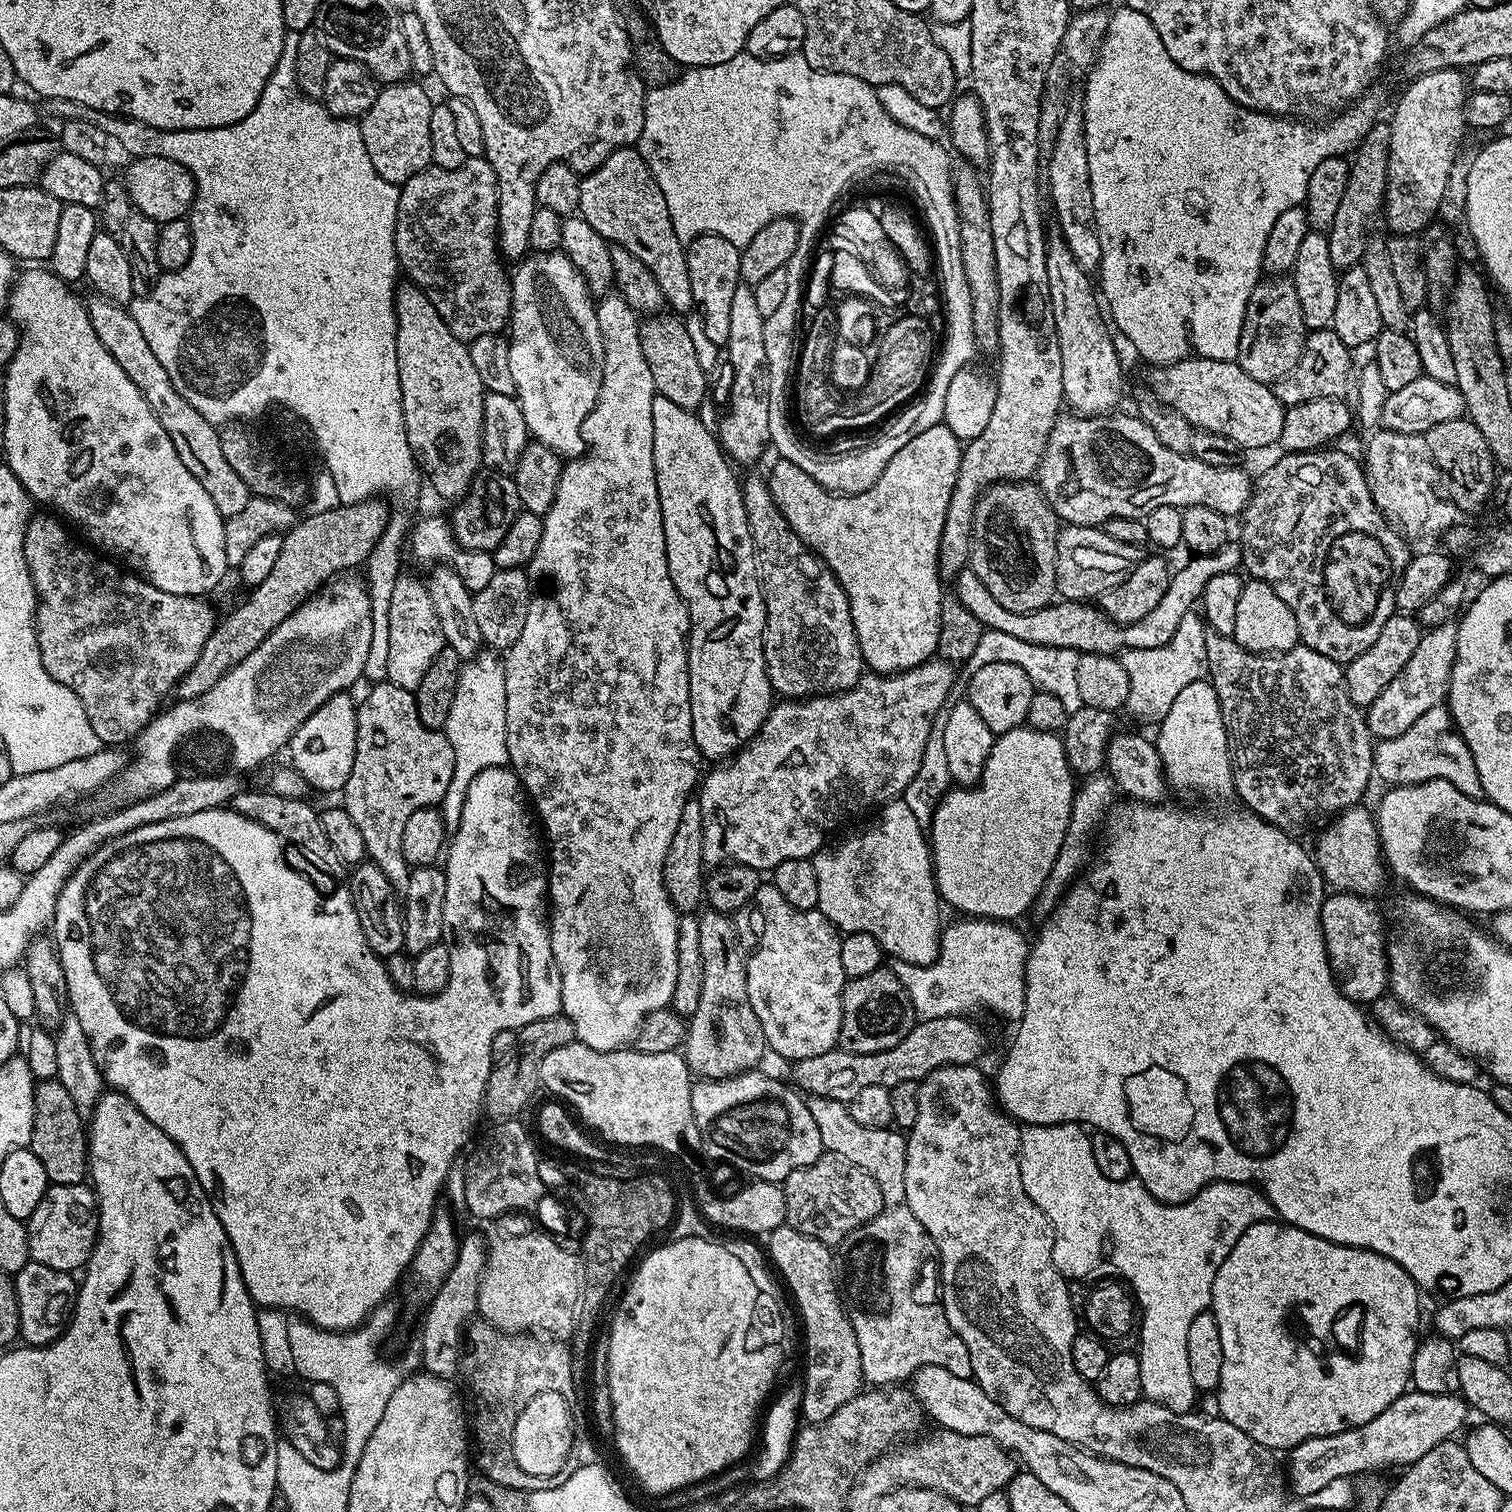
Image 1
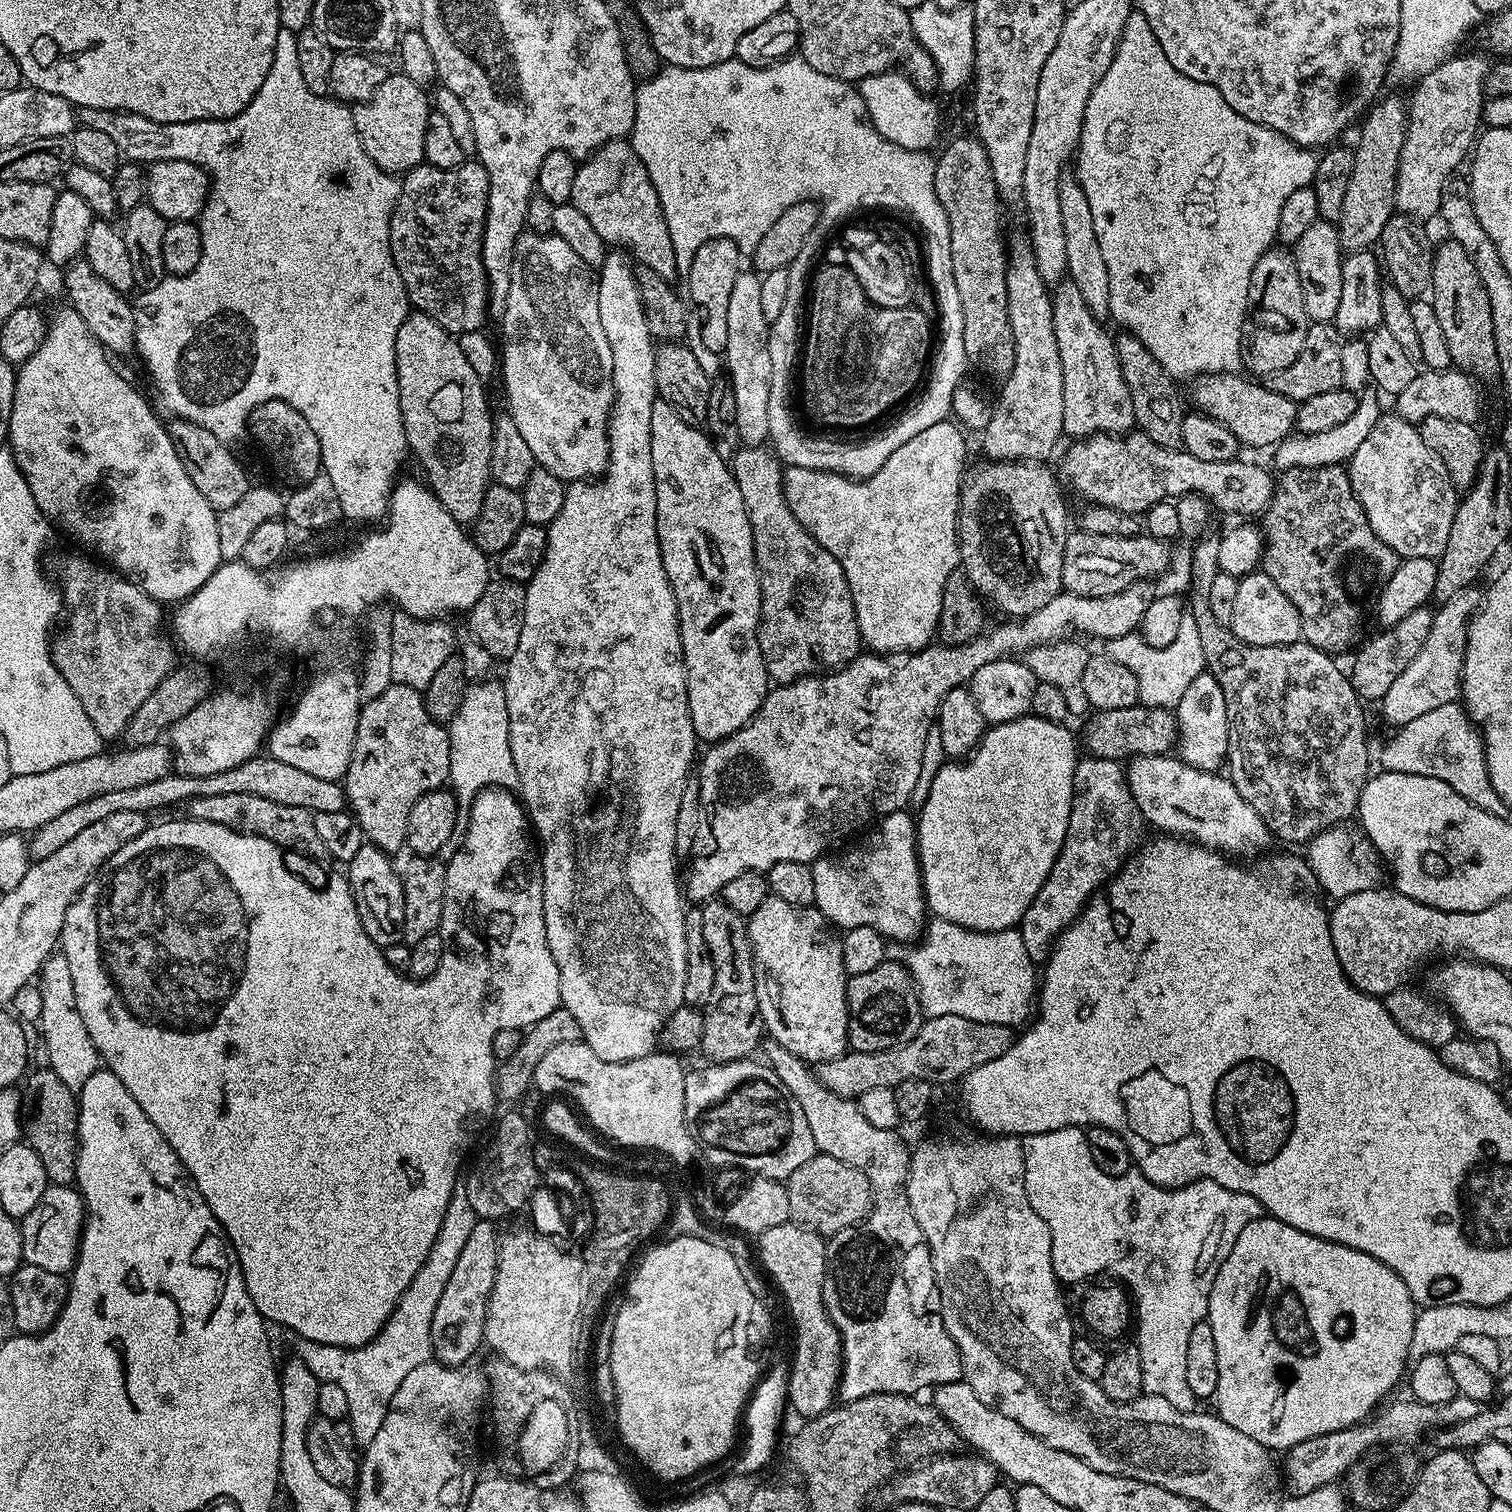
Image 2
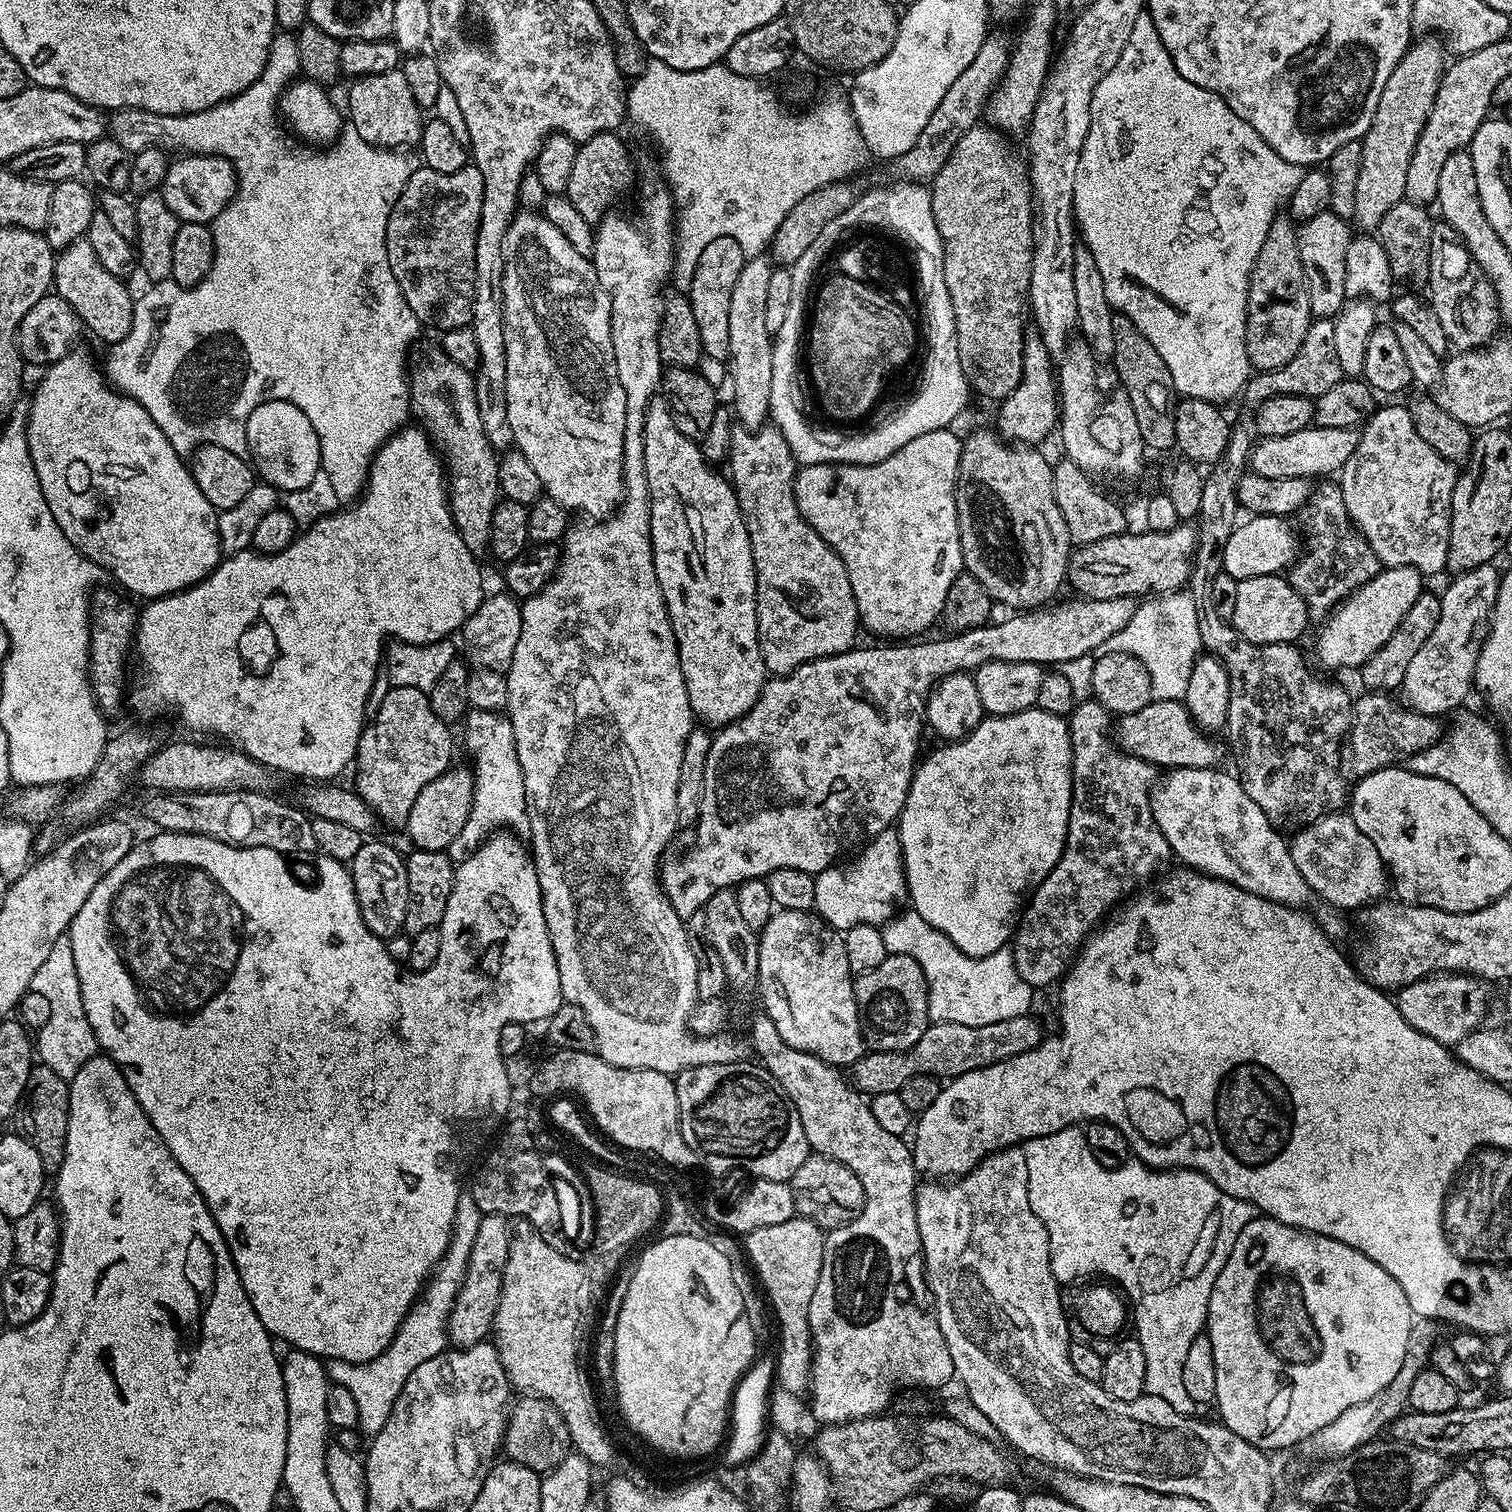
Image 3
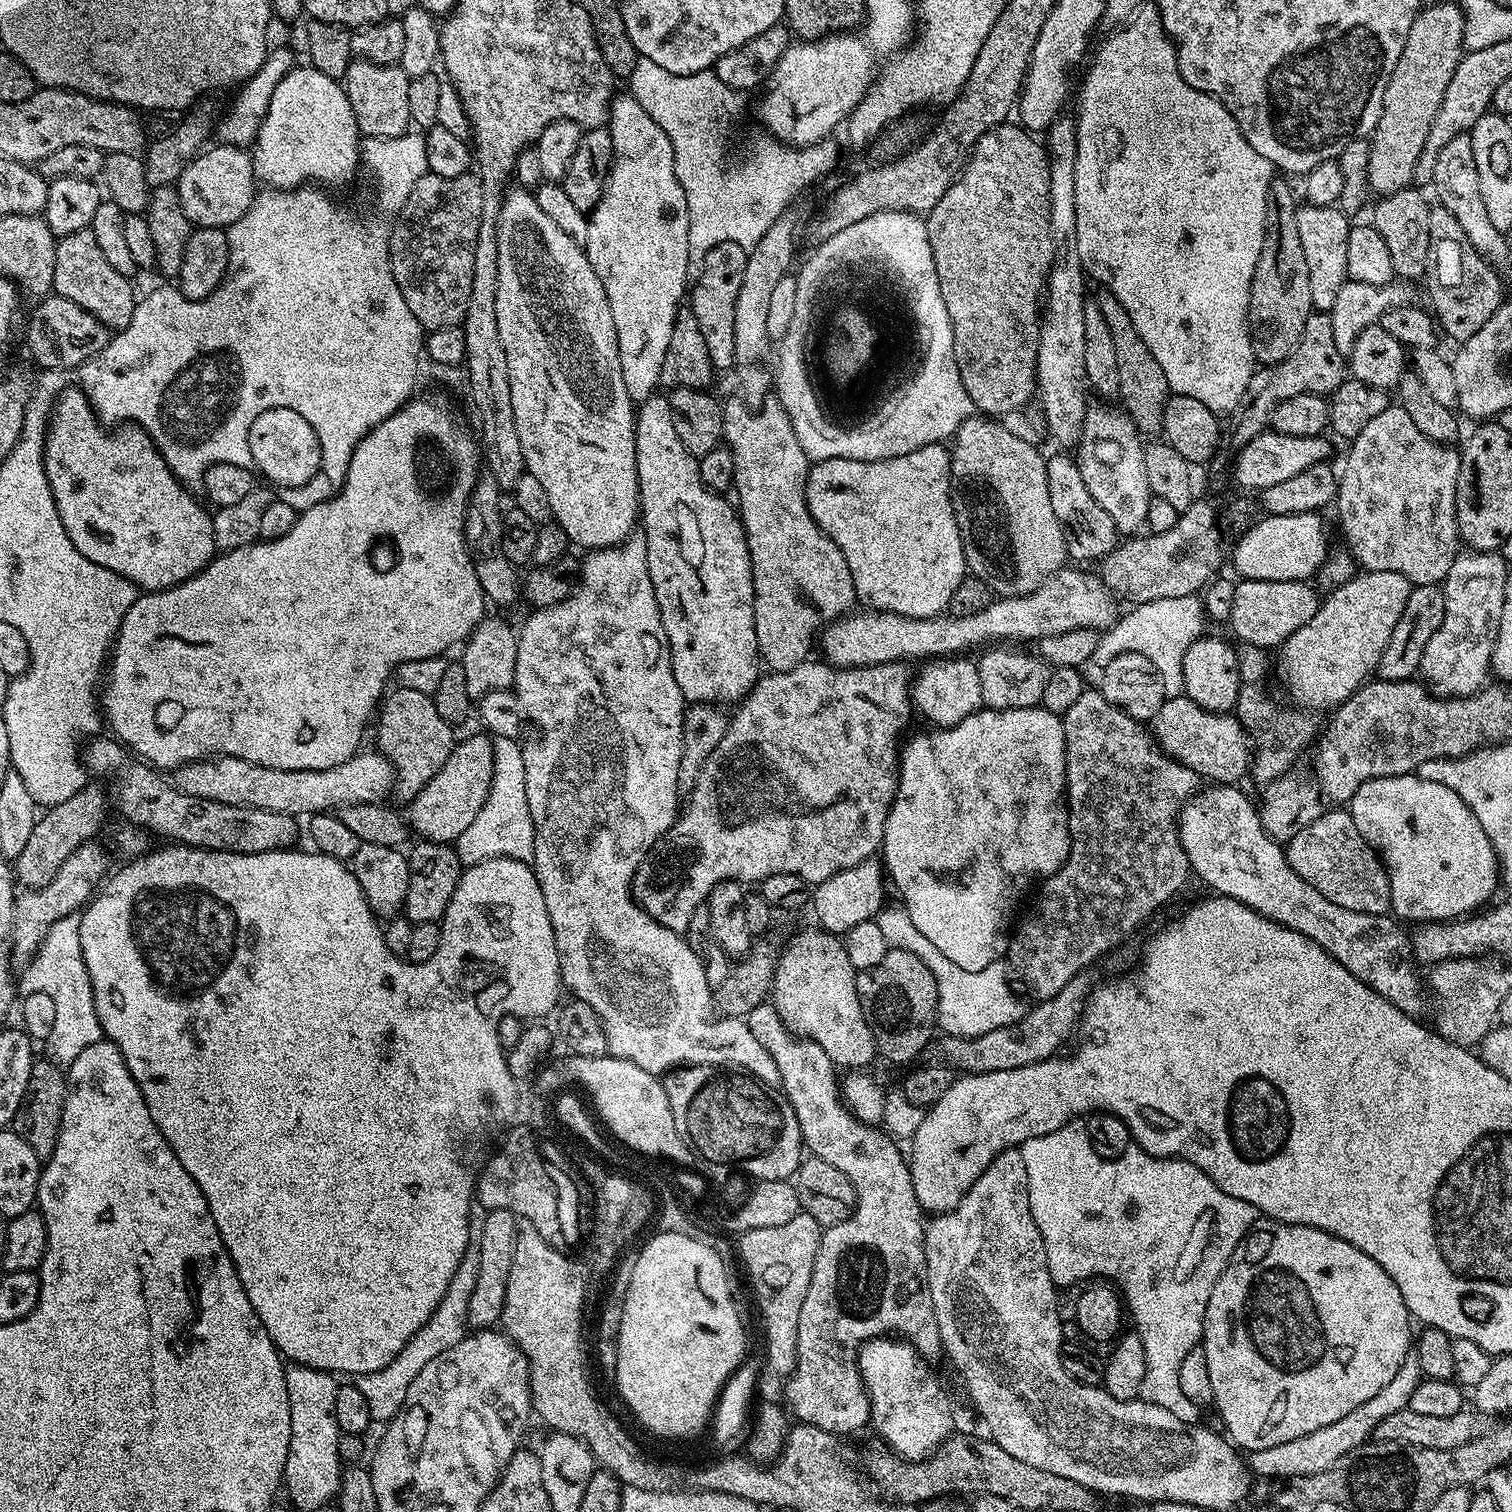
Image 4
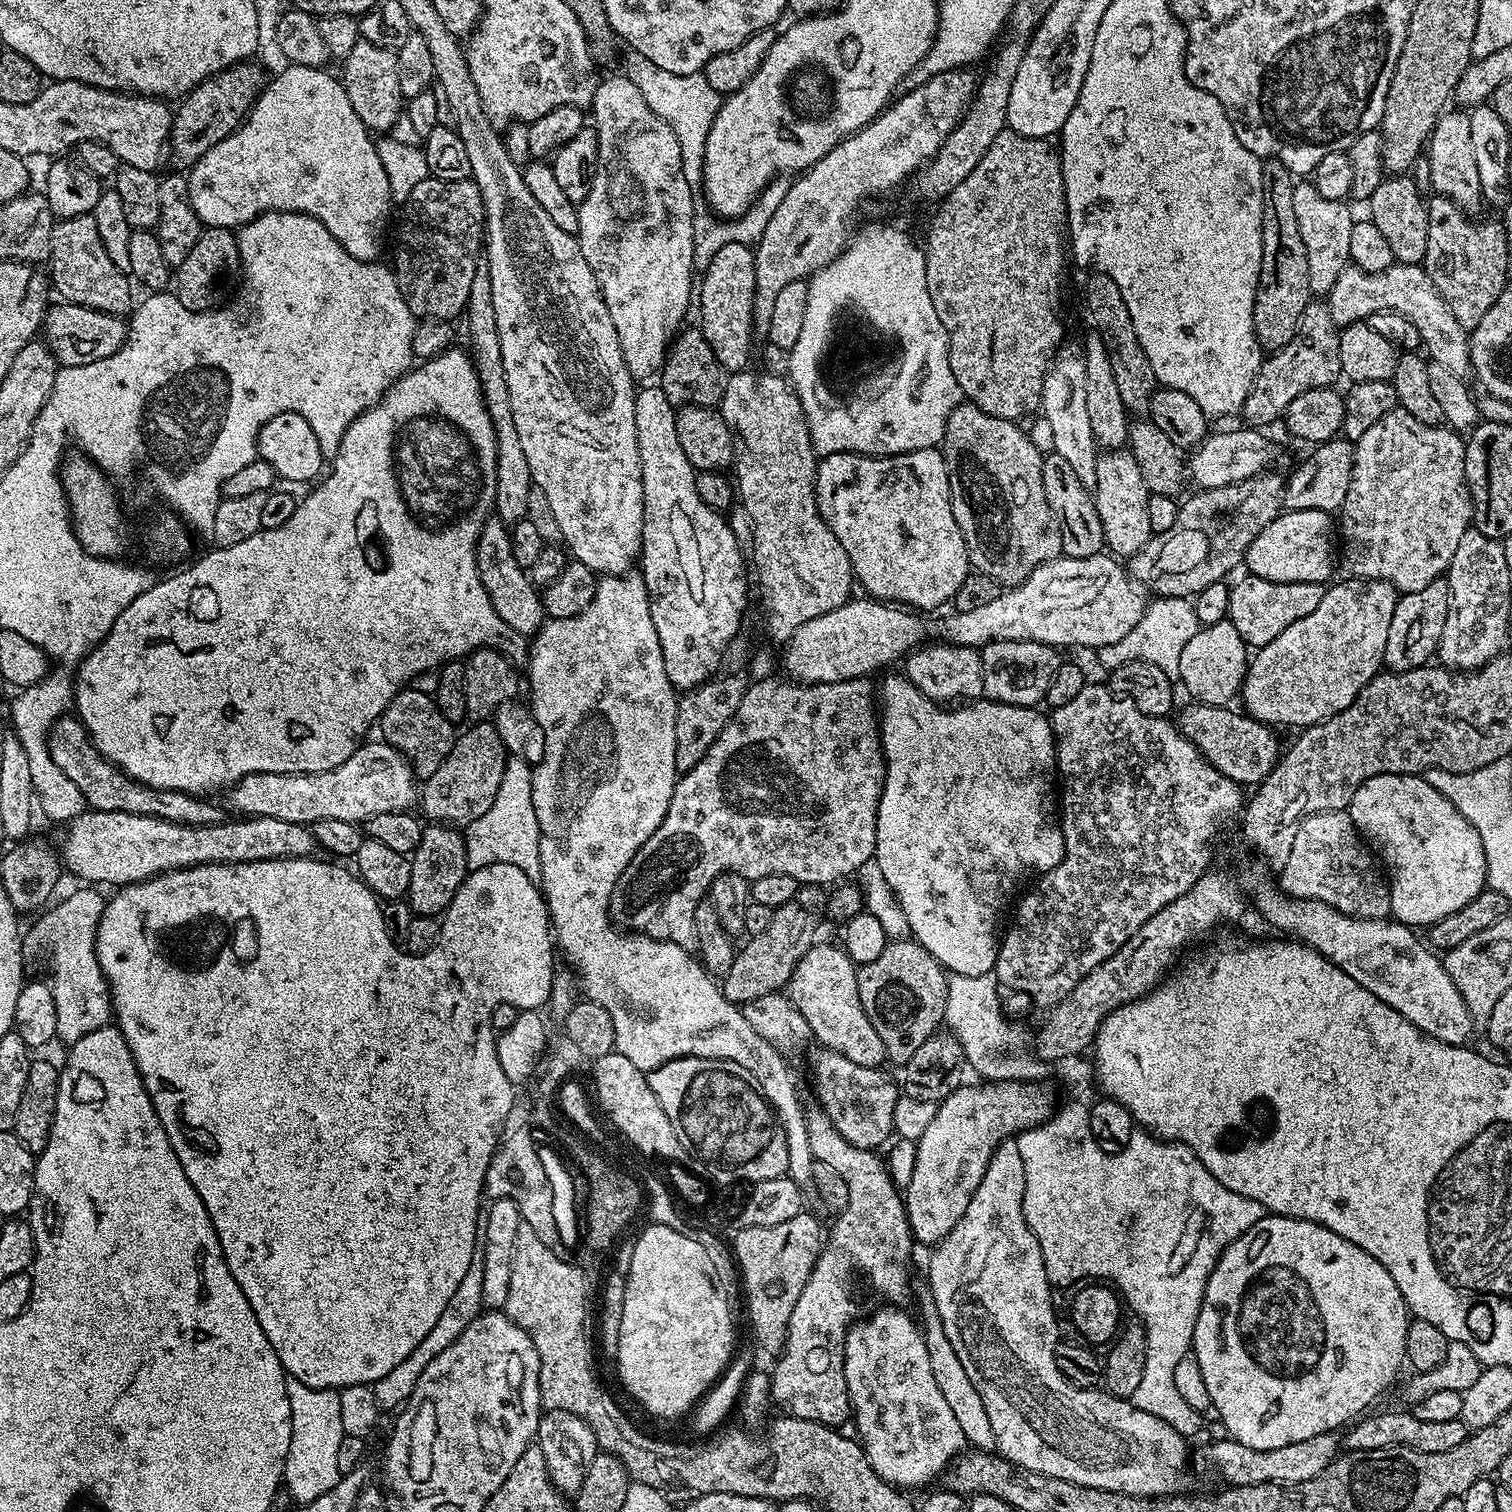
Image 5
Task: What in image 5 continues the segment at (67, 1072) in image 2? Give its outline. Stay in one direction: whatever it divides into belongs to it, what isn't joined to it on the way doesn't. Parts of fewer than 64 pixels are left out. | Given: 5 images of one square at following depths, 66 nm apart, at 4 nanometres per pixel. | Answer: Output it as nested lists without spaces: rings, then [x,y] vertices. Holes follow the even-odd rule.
[[[80,886],[77,892],[70,893],[65,900],[57,899],[36,924],[41,942],[48,947],[56,1035],[61,1041],[64,1039],[68,1046],[90,1034],[90,1030],[105,1027],[112,1016],[108,980],[102,974],[96,957],[96,927],[106,903],[106,896],[100,892],[103,891],[96,886]]]

